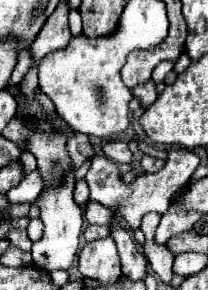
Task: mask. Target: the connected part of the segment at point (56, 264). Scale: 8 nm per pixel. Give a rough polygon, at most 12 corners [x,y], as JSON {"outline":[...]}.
{"outline":[[75,179],[39,197],[41,241],[35,265],[45,271],[73,265],[83,227],[73,201]]}

